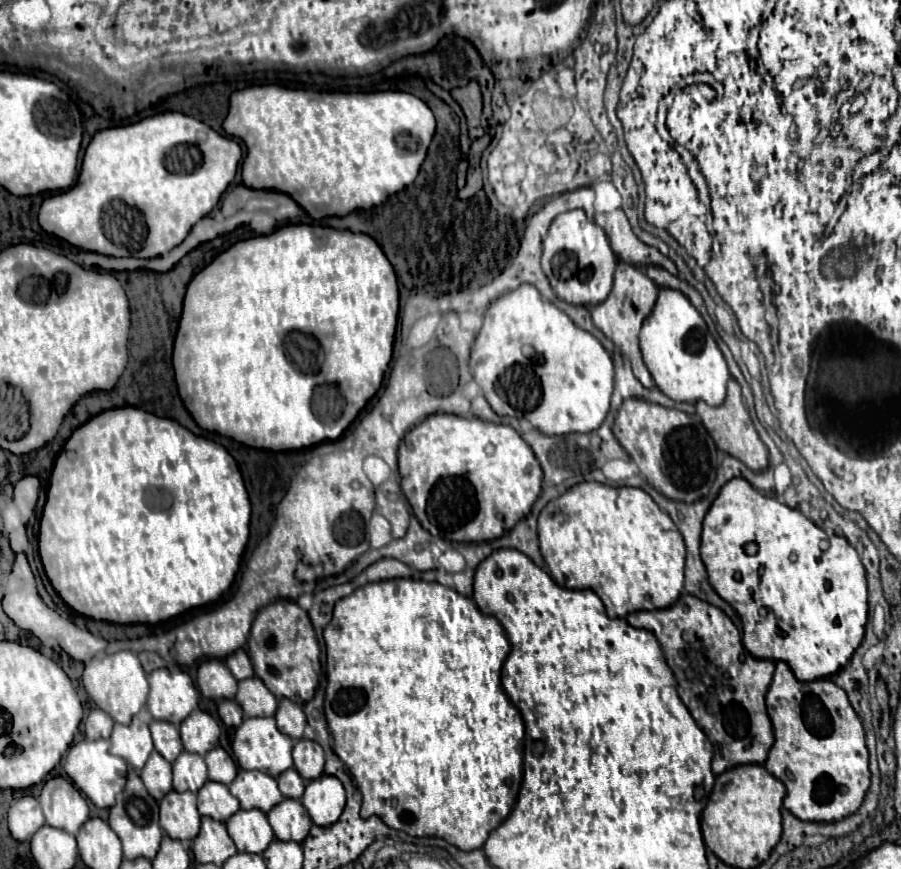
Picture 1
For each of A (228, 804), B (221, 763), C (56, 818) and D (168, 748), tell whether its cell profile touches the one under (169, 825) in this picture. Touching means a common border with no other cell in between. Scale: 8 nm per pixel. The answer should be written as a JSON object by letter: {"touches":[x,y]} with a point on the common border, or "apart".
{"A":{"touches":[196,805]},"B":"apart","C":"apart","D":"apart"}

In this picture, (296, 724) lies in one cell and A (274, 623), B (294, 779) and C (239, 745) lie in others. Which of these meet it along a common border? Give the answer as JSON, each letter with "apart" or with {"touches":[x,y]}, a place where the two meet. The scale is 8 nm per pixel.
{"A":{"touches":[292,700]},"B":"apart","C":{"touches":[282,731]}}

